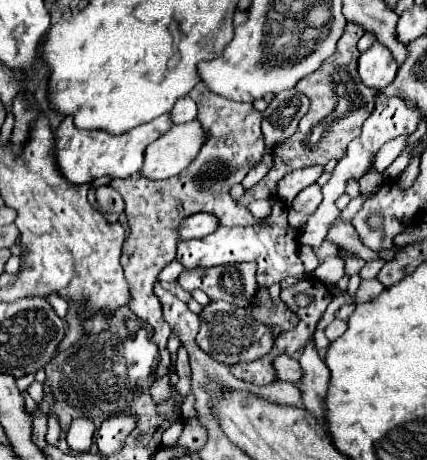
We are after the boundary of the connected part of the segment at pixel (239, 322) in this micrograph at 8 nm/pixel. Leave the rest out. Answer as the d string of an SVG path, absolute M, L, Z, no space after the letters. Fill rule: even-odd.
M211 302L201 310L199 318L201 318L201 330L197 334L199 348L227 366L257 360L269 354L273 348L273 330L267 324L255 320L249 310L231 306L227 302Z

